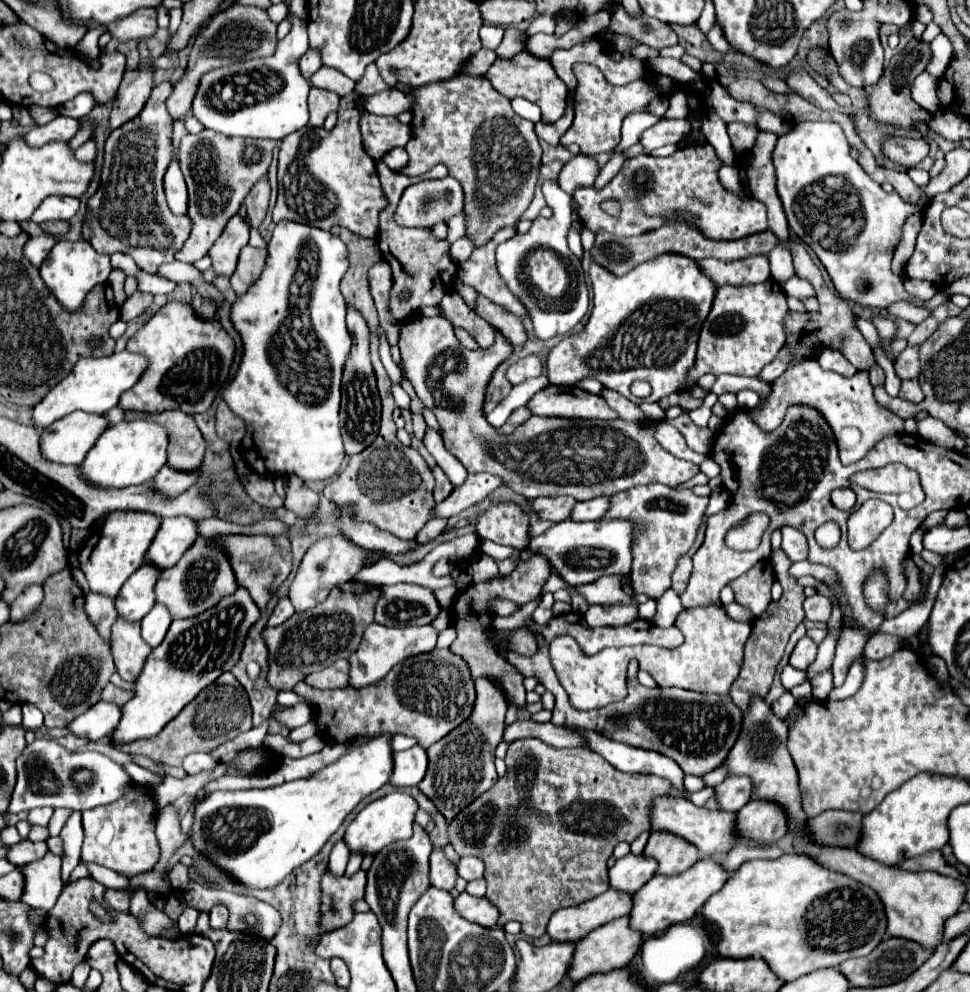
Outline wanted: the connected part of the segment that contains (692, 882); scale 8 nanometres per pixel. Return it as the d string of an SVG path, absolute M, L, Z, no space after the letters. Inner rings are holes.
M709 858L697 860L693 868L677 876L661 876L661 874L653 876L641 890L637 890L631 896L633 898L633 910L629 912L631 930L647 938L657 932L665 932L673 924L687 922L689 918L695 916L695 912L701 910L705 900L725 884L725 878L729 878L729 874Z

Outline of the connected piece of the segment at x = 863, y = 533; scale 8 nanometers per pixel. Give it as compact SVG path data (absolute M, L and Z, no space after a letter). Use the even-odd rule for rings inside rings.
M883 500L863 502L847 521L848 543L853 549L867 548L893 522L893 508Z

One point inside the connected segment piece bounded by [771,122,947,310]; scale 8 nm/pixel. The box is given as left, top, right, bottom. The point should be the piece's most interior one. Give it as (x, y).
(824, 191)

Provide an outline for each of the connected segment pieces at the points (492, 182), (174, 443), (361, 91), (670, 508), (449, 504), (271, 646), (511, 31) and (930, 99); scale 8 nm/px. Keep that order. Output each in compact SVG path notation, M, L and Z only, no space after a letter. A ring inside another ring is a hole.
M455 76L455 78L449 78L449 80L441 80L441 82L429 84L429 86L419 88L419 90L411 90L411 94L417 98L417 104L415 104L415 108L413 108L411 140L409 140L407 146L405 146L405 150L407 150L407 154L409 154L409 162L407 162L407 166L405 166L403 170L399 170L399 172L403 172L403 174L413 174L413 176L421 176L421 174L425 174L435 162L445 162L447 168L449 168L449 174L453 174L453 178L457 178L459 184L463 186L463 192L465 192L465 226L467 226L465 238L469 238L469 240L475 244L475 248L485 246L485 244L493 238L493 234L495 234L497 230L501 230L501 228L505 228L505 226L517 226L519 218L523 216L523 212L527 210L527 206L531 204L531 200L533 200L533 196L535 196L535 186L537 186L539 166L541 166L541 154L543 154L543 150L541 150L541 146L539 146L539 138L537 138L535 130L533 130L533 122L529 122L529 120L521 118L519 114L515 114L513 108L511 108L511 100L505 98L505 96L501 96L485 78Z
M167 410L167 412L161 412L161 414L143 414L143 412L137 412L137 416L133 416L131 412L125 412L125 420L131 422L131 420L153 420L157 422L159 426L163 426L169 434L169 448L167 448L167 466L169 468L175 468L179 472L195 472L199 466L201 466L201 460L203 460L203 452L205 452L205 438L201 436L195 420L181 412L181 410Z
M369 64L363 78L357 82L355 86L355 94L365 98L365 96L371 96L371 94L377 94L379 90L385 90L387 84L383 84L379 72L377 72L377 66L375 64Z
M663 484L637 486L609 496L609 510L601 520L625 518L635 526L631 546L631 582L639 594L647 594L649 598L657 600L671 586L671 572L677 558L687 554L687 550L693 546L707 502L707 496L695 496L691 490L673 490Z
M477 474L469 476L467 482L459 488L455 488L443 502L435 504L433 518L451 518L463 512L465 508L481 502L485 496L495 492L501 486L501 480L493 474Z
M345 582L331 590L329 598L313 610L295 612L285 624L265 628L261 632L269 650L267 684L275 690L293 690L307 674L319 672L337 658L349 658L363 636L363 630L373 624L373 604L377 602L377 588L359 582Z
M507 28L505 30L505 38L499 44L499 48L497 48L497 56L503 56L503 58L515 56L517 52L523 50L525 38L527 38L527 34L523 30L519 30L519 28Z
M923 72L915 78L913 86L911 86L911 96L913 100L923 106L929 112L937 112L939 104L937 104L937 78Z

